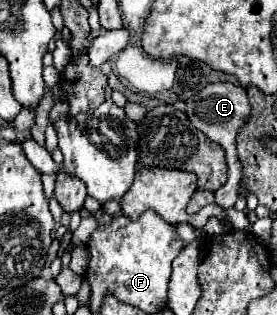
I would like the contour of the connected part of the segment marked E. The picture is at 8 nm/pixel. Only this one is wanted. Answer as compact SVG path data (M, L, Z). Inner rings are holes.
M218 82L218 84L208 84L204 90L200 90L196 96L186 100L186 116L188 120L204 132L210 140L218 142L226 150L226 164L228 164L228 182L216 191L216 204L222 208L234 208L238 200L238 188L242 180L242 164L236 154L236 134L244 126L244 122L250 116L250 104L246 90L242 86L236 86L232 82Z

